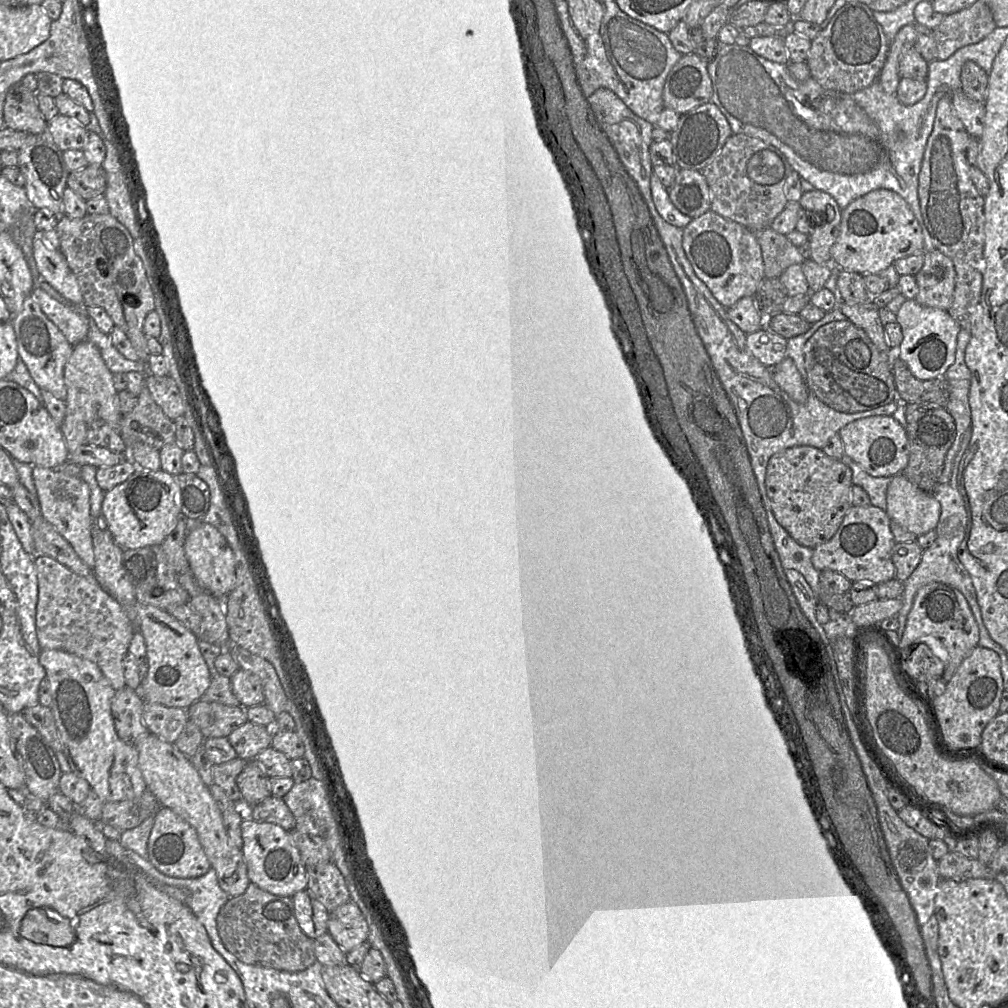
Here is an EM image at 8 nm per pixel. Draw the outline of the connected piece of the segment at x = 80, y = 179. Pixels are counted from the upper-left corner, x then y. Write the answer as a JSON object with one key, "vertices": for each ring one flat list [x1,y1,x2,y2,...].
{"vertices":[[88,164,69,173,67,187,85,201,102,197,106,190,106,172,101,165]]}

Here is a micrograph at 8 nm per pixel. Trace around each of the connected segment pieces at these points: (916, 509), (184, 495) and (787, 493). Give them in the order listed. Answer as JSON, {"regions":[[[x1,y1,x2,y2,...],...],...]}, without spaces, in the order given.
{"regions":[[[897,474,886,490,886,513,890,520,920,536,935,530,940,504,932,493,922,491,903,474]],[[180,473,175,476,179,490,180,516,201,520,209,508,209,487,196,474]],[[794,446,774,454,767,465,766,492,777,522,802,546,816,548,829,541,838,530,852,506,852,472,849,462,834,459,822,449,812,446]]]}

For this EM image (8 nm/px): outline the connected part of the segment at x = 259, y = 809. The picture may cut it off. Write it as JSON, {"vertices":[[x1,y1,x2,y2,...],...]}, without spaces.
{"vertices":[[270,795,251,806,243,801,241,797,241,801,236,803,239,804,242,819,252,818,257,821,273,823,287,832,295,828,295,818,283,798]]}

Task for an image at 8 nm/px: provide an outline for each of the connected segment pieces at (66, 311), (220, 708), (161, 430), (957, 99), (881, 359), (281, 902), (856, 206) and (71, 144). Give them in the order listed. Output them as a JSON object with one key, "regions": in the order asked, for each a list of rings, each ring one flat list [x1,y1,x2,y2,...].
{"regions":[[[35,287,31,296,39,303,42,312,58,327,73,346,87,340,90,318,87,306,61,303,44,290]],[[197,700,186,709,188,719,200,729,204,738,228,735,247,721,246,708,219,702]],[[144,385,140,392,137,404,132,411,122,416,119,431,122,439,127,445,144,444,156,450,160,450,164,445,175,442,175,422,168,418,162,409,153,400,148,388]],[[962,90,950,94,952,105,970,136,979,138,984,129,985,104,967,97]],[[848,319,821,326,805,343,806,384,812,395,842,413,874,410,898,400,892,373,895,351,880,351,867,334]],[[252,882,243,893,229,896,219,910,217,928,227,951,244,963,295,972,316,961,314,939,301,930,292,897,267,892]],[[875,189,842,210,839,235,831,248,831,260,840,270,878,274,899,259,923,250,923,234,908,203,896,192]],[[58,114,48,122,46,133,62,151,83,150,89,130,76,119]]]}

